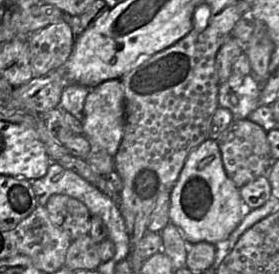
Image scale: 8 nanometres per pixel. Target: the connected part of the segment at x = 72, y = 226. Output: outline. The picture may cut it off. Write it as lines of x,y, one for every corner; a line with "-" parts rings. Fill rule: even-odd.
54,194
46,206
51,222
73,240
89,234
91,214
81,201
64,194

